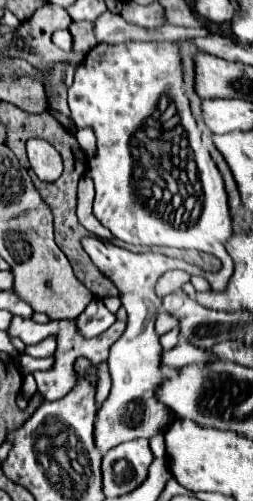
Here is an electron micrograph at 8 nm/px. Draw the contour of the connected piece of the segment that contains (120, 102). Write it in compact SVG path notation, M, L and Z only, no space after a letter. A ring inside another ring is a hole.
M131 40L131 42L121 42L115 46L109 44L97 44L93 50L87 52L85 60L77 66L77 74L75 74L75 82L67 92L67 102L69 102L69 110L73 116L73 122L77 128L85 128L91 126L97 138L97 154L95 158L91 158L91 162L87 164L87 176L93 180L95 184L95 200L93 200L93 214L95 218L99 218L99 222L103 226L107 226L115 238L127 242L127 244L135 244L135 246L171 246L171 248L181 248L181 250L199 250L199 252L211 252L221 260L221 270L217 272L205 272L201 268L197 268L197 274L203 276L213 290L223 290L229 276L233 274L233 262L229 258L229 254L225 252L225 242L231 238L233 228L231 228L231 214L229 214L229 204L227 204L227 192L223 186L223 178L219 168L215 166L211 154L207 152L203 140L201 140L201 132L197 122L193 120L193 114L185 102L187 94L183 88L183 68L181 68L181 50L175 42L139 42L139 40Z

